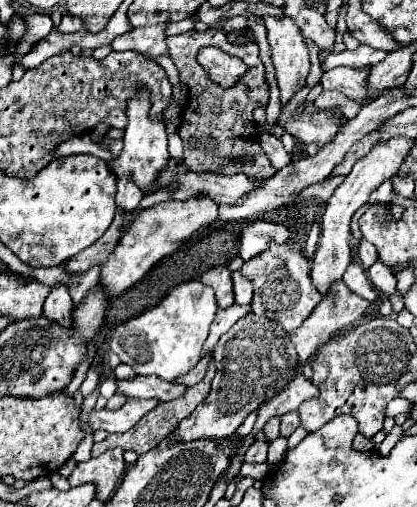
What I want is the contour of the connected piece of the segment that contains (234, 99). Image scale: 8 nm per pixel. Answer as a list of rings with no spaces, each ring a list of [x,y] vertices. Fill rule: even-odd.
[[[211,28],[207,32],[197,32],[191,30],[187,34],[179,36],[167,36],[167,46],[169,46],[169,56],[173,58],[181,80],[189,86],[189,104],[183,110],[181,116],[181,126],[179,126],[179,136],[183,138],[185,144],[185,166],[191,172],[203,172],[203,170],[223,170],[225,174],[235,174],[235,172],[245,172],[253,176],[273,176],[275,168],[269,164],[267,156],[261,152],[259,144],[253,138],[253,108],[255,106],[265,106],[269,100],[269,90],[267,90],[267,80],[265,80],[265,68],[263,62],[259,60],[259,48],[257,44],[245,44],[237,46],[227,42],[227,36],[221,28]],[[205,46],[217,46],[219,50],[233,50],[233,56],[241,58],[247,64],[247,72],[243,74],[245,80],[237,80],[235,86],[231,88],[221,88],[215,84],[209,74],[203,70],[203,66],[197,62],[197,52]],[[237,156],[251,156],[251,162],[235,166],[231,164],[233,158]]]

